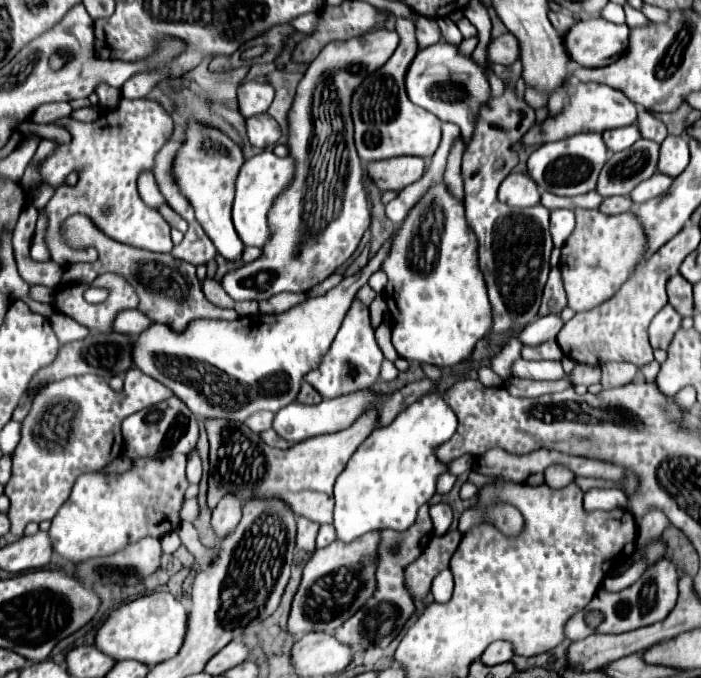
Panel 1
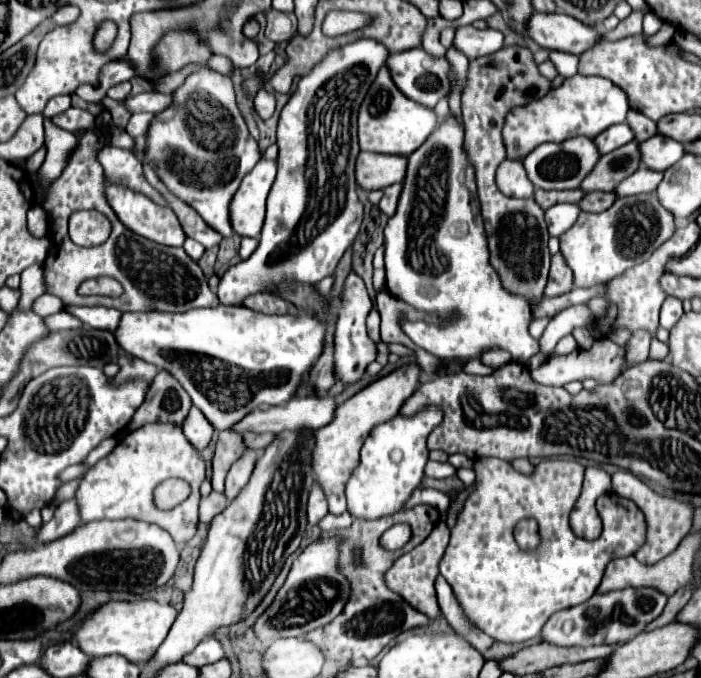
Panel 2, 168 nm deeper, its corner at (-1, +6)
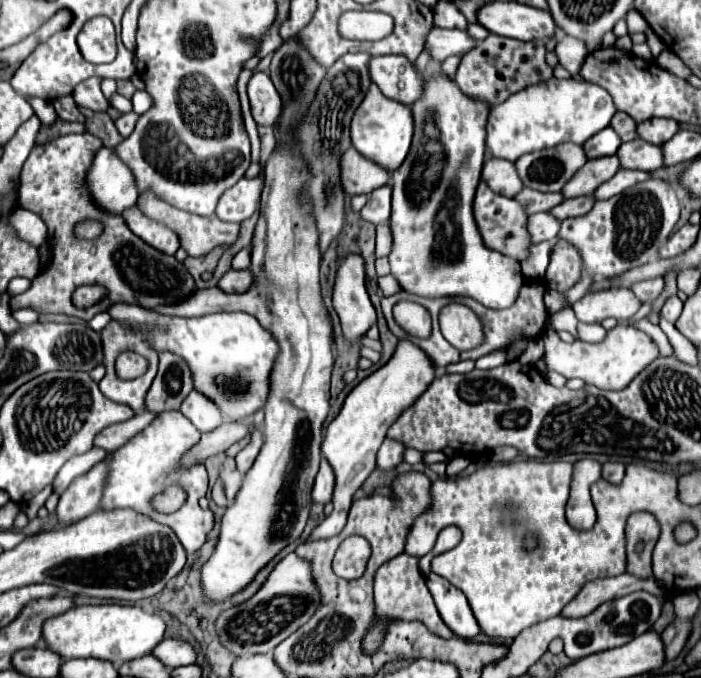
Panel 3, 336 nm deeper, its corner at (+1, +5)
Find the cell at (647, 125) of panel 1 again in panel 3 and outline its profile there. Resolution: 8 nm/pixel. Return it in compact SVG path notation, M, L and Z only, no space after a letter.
M616 113L612 117L612 121L610 121L610 127L616 129L616 133L618 133L618 137L622 141L636 139L636 121L626 113Z

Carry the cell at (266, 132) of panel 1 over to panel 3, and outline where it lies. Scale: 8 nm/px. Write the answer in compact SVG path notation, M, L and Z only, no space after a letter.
M256 71L248 83L248 97L252 107L252 117L258 125L274 125L282 111L282 101L274 89L270 77L262 71Z

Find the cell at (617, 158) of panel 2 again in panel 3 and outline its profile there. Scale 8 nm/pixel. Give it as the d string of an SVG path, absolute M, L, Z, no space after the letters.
M598 157L598 159L590 159L586 161L586 165L582 169L578 169L578 173L574 173L574 177L562 187L562 195L566 199L570 197L580 197L580 195L592 195L594 189L608 181L616 171L620 169L618 157Z

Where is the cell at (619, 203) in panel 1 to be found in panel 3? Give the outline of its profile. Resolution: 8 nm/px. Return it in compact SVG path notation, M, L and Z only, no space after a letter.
M574 197L574 199L562 201L562 205L556 205L554 209L550 209L550 213L554 213L558 221L564 221L568 217L578 217L588 213L592 205L594 205L594 197Z

